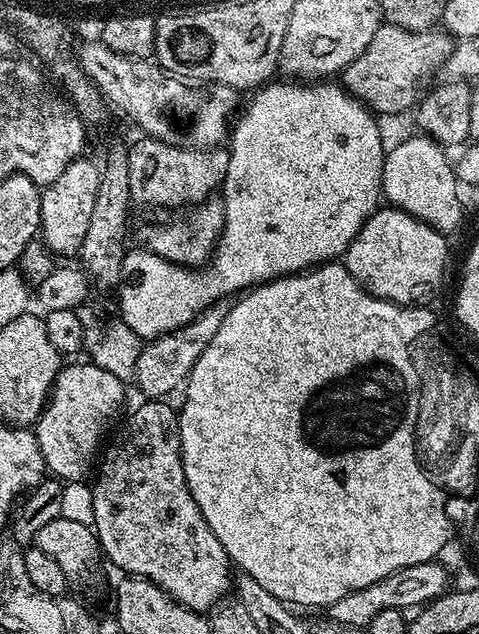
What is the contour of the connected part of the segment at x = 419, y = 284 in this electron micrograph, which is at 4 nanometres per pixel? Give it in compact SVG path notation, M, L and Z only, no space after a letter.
M380 207L365 221L358 235L348 244L342 263L348 269L348 274L375 297L384 301L393 301L395 305L423 306L431 297L440 293L444 285L444 272L448 269L448 241L449 238L440 230L411 217L406 211L395 207Z

